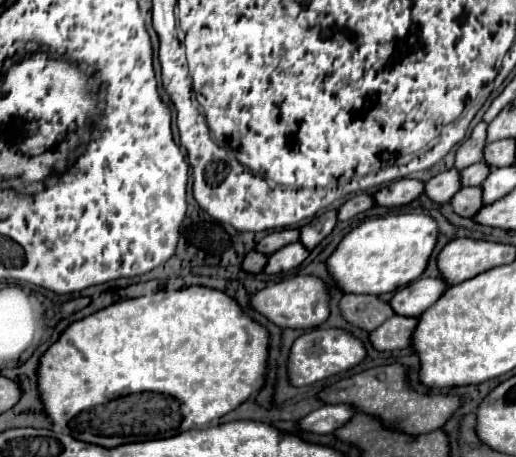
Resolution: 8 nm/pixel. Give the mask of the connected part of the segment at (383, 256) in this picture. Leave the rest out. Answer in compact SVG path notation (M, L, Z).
M401 213L401 215L385 215L377 219L369 219L361 225L357 225L351 233L343 237L335 253L327 259L329 273L337 281L337 285L345 293L369 293L369 295L385 295L393 293L399 287L409 285L411 281L419 279L425 271L429 257L437 245L439 239L439 225L431 215L417 215L417 213Z

